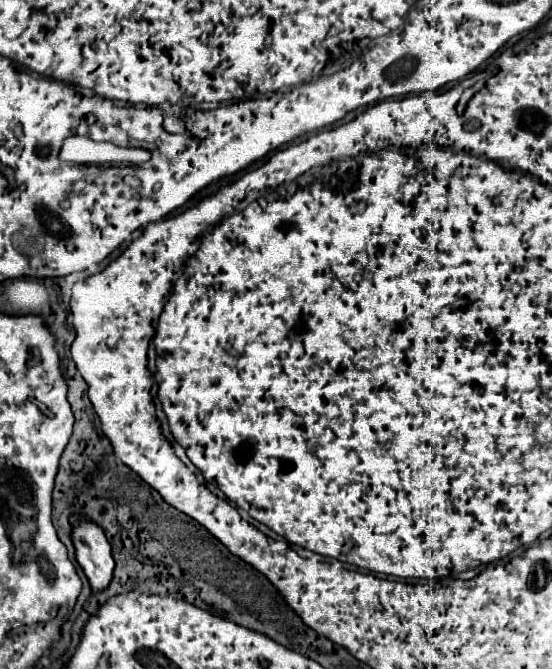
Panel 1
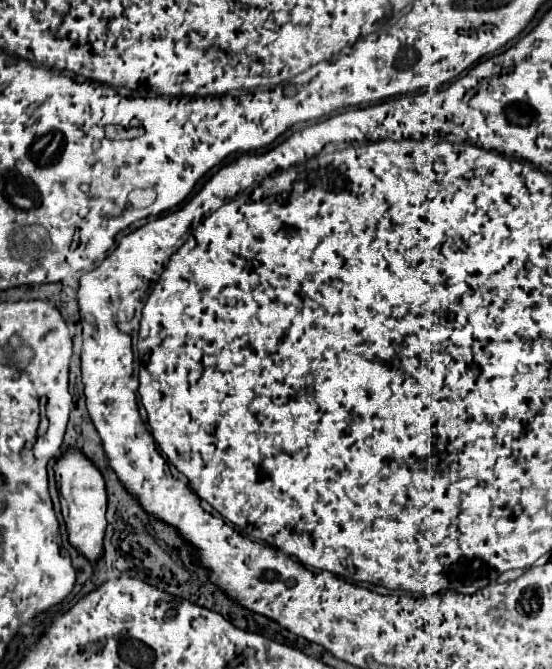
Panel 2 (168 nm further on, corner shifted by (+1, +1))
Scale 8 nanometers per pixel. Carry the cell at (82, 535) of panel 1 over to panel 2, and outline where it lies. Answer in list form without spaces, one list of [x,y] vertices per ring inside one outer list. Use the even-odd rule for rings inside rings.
[[[78,450],[62,454],[62,458],[54,466],[58,478],[58,494],[62,502],[62,516],[68,530],[70,544],[84,556],[88,562],[98,562],[104,554],[104,532],[106,532],[106,490],[104,480],[98,468],[90,464]]]

